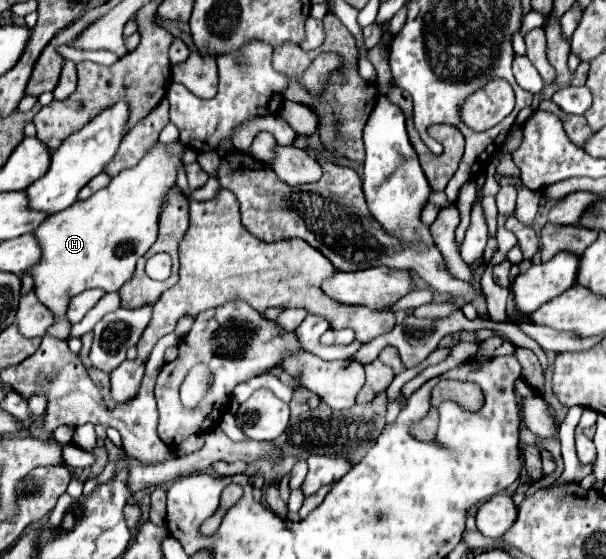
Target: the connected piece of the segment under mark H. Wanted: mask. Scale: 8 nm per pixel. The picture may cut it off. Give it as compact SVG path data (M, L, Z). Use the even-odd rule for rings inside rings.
M156 144L136 168L122 170L116 178L110 180L110 184L100 190L98 194L90 196L88 200L78 200L70 208L48 216L32 234L42 250L42 256L38 264L26 270L34 278L34 292L38 300L54 314L54 324L48 328L48 334L58 336L58 338L68 338L70 336L70 322L66 318L66 306L72 296L88 290L88 288L102 288L104 292L118 292L120 286L130 280L134 274L134 266L138 258L142 258L148 248L154 244L158 236L158 212L162 210L162 204L166 200L166 194L170 186L176 184L176 166L180 164L180 154L182 146L172 144L172 146L162 146Z

